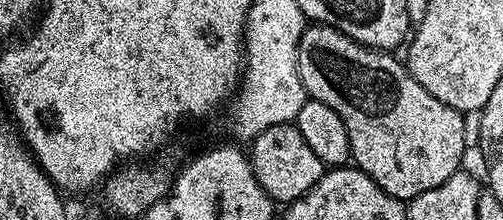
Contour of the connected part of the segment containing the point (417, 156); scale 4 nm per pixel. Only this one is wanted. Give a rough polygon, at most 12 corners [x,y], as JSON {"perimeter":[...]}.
{"perimeter":[[305,26],[300,76],[351,158],[417,199],[464,159],[465,116],[395,54]]}

